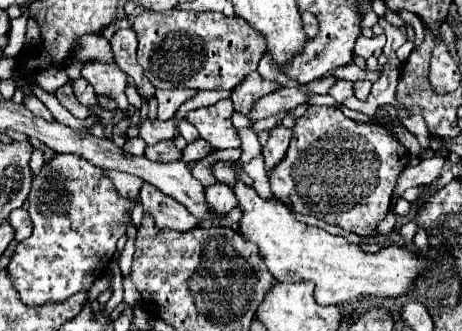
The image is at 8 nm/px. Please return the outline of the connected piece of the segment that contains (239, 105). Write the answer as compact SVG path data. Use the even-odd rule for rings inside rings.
M254 71L252 75L248 75L234 91L232 91L232 101L234 101L234 111L242 113L242 115L248 115L252 111L252 105L264 97L264 95L270 95L274 91L282 89L280 83L276 81L268 81L268 79L262 79L258 75L258 71Z

